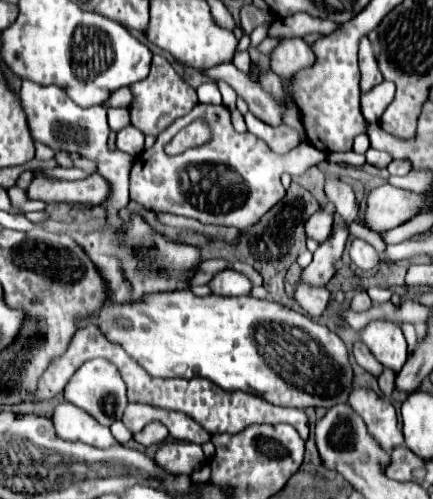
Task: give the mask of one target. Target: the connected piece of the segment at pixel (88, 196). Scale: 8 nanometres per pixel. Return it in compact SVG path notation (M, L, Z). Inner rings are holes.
M92 174L86 180L74 182L50 182L46 176L34 176L34 194L28 194L30 200L42 202L72 202L72 204L90 204L98 206L108 200L112 194L110 182L100 178L100 174Z

